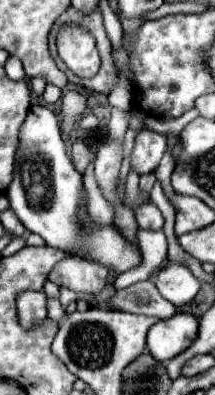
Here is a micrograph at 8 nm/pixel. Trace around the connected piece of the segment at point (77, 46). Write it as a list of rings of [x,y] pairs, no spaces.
[[[66,24],[58,32],[56,46],[58,56],[76,76],[90,78],[92,74],[98,72],[100,56],[88,30],[76,28],[76,24]]]

